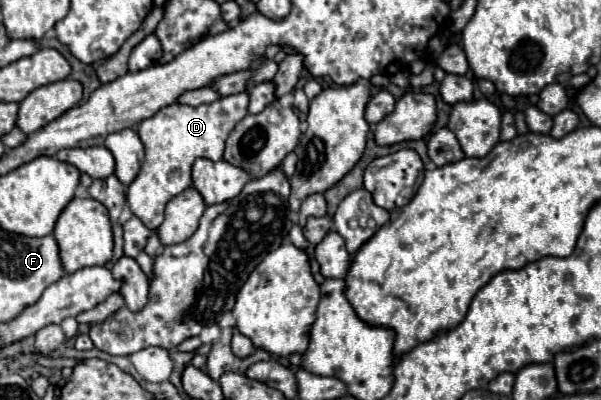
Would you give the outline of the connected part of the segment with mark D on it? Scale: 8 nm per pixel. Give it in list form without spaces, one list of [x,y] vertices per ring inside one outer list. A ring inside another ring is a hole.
[[[240,91],[228,97],[220,97],[214,103],[188,107],[180,103],[172,103],[162,107],[150,119],[140,123],[138,135],[142,143],[148,143],[148,155],[142,163],[140,173],[128,185],[128,207],[130,211],[150,229],[160,227],[164,219],[164,207],[174,197],[180,195],[184,189],[192,185],[190,167],[198,157],[212,157],[222,159],[224,141],[228,139],[230,131],[242,121],[248,113],[248,91]]]

